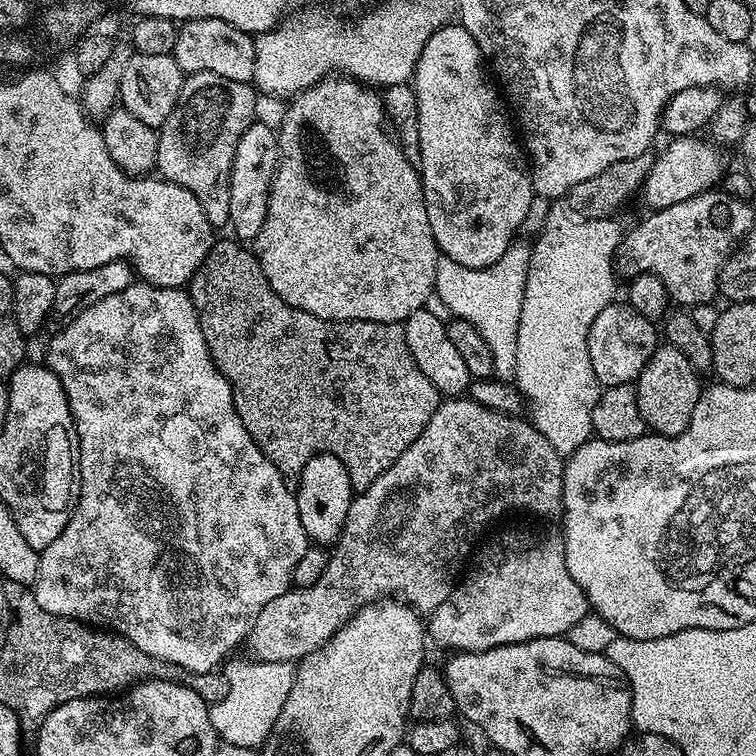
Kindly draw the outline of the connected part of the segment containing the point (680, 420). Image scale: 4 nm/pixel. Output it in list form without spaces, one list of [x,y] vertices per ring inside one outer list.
[[[660,346],[646,362],[642,374],[634,382],[638,394],[638,410],[642,410],[645,429],[657,436],[677,436],[690,426],[690,418],[702,395],[701,377],[686,362],[686,354],[671,346]]]

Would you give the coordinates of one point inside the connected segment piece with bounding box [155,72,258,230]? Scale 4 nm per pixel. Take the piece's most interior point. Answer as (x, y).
(196, 145)

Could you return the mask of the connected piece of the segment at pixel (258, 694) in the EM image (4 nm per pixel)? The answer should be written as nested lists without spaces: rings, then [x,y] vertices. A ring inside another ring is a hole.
[[[235,660],[227,665],[228,669],[226,668],[228,677],[226,698],[211,705],[212,725],[217,737],[223,743],[259,749],[268,739],[268,734],[282,710],[284,696],[290,694],[294,668],[292,664],[282,662]]]

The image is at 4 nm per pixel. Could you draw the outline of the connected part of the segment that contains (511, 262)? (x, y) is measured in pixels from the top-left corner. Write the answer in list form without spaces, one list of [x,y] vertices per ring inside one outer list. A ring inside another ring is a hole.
[[[517,238],[494,262],[485,268],[467,268],[447,258],[436,268],[435,295],[449,308],[453,317],[470,322],[481,334],[485,346],[493,356],[494,376],[505,382],[515,381],[518,366],[518,322],[522,314],[522,298],[526,290],[528,263],[532,257],[532,244]]]

